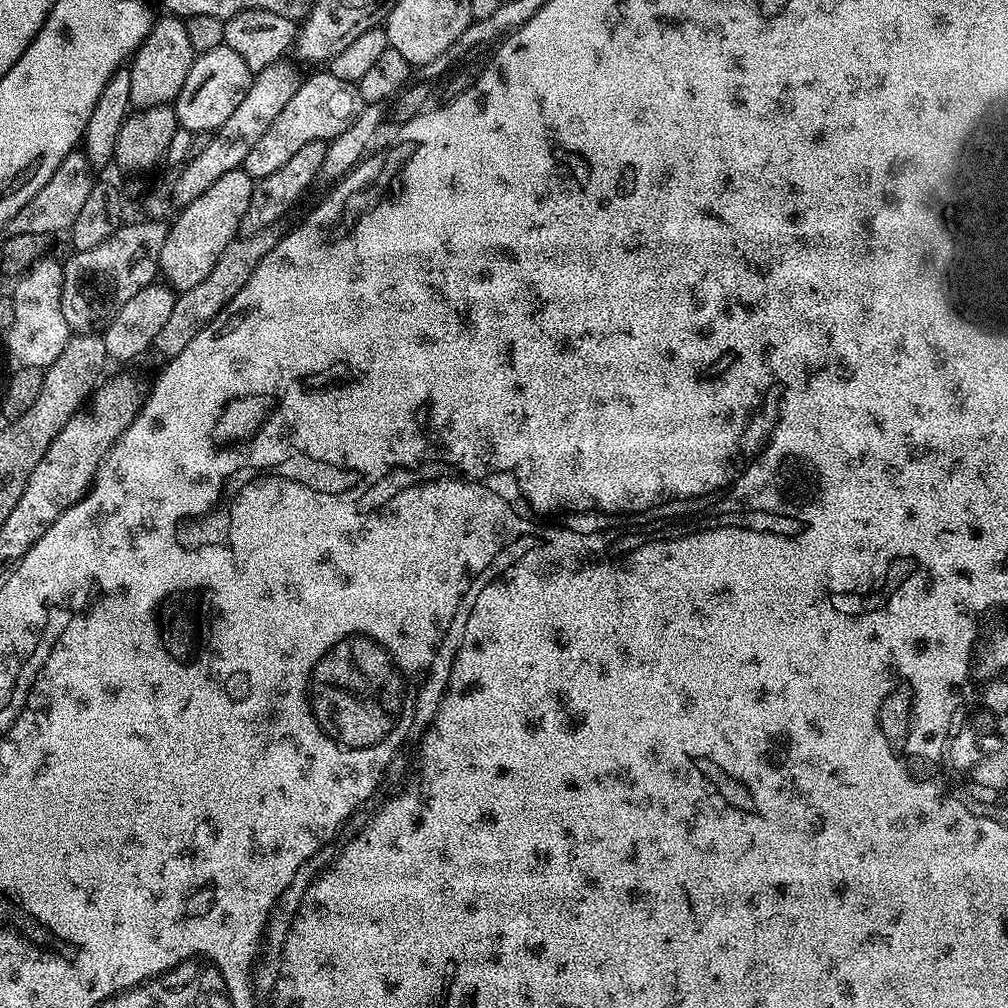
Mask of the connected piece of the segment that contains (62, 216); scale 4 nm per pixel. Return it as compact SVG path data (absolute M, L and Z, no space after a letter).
M77 150L66 154L66 158L62 158L62 166L54 170L50 182L46 182L46 186L42 186L42 190L38 190L38 194L34 194L34 198L30 198L30 202L26 202L26 206L22 206L22 210L18 210L18 214L14 214L10 222L6 222L2 229L3 235L10 237L18 234L42 234L51 237L52 232L67 233L74 218L78 218L82 211L93 183L94 172L83 151Z

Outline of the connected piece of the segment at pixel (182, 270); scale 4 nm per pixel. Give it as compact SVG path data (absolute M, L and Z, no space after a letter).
M243 167L235 168L222 174L222 178L218 178L218 182L214 182L214 186L210 186L210 190L198 194L198 198L194 198L194 202L183 205L179 209L180 217L174 222L171 221L166 234L166 242L158 257L158 272L163 283L177 293L182 293L190 290L190 286L198 286L198 282L202 282L202 278L206 278L206 274L210 274L210 270L214 270L214 262L218 262L222 250L226 250L226 246L230 246L230 242L235 240L239 233L242 214L246 214L246 206L250 206L253 183L252 177L244 171Z

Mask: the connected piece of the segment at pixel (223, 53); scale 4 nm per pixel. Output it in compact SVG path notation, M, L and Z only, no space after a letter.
M226 47L206 50L199 53L190 66L190 74L186 74L186 82L182 82L182 90L176 96L174 107L176 118L181 129L191 134L202 131L205 134L215 133L217 128L234 114L234 109L246 98L252 85L254 73L242 62L239 54Z

